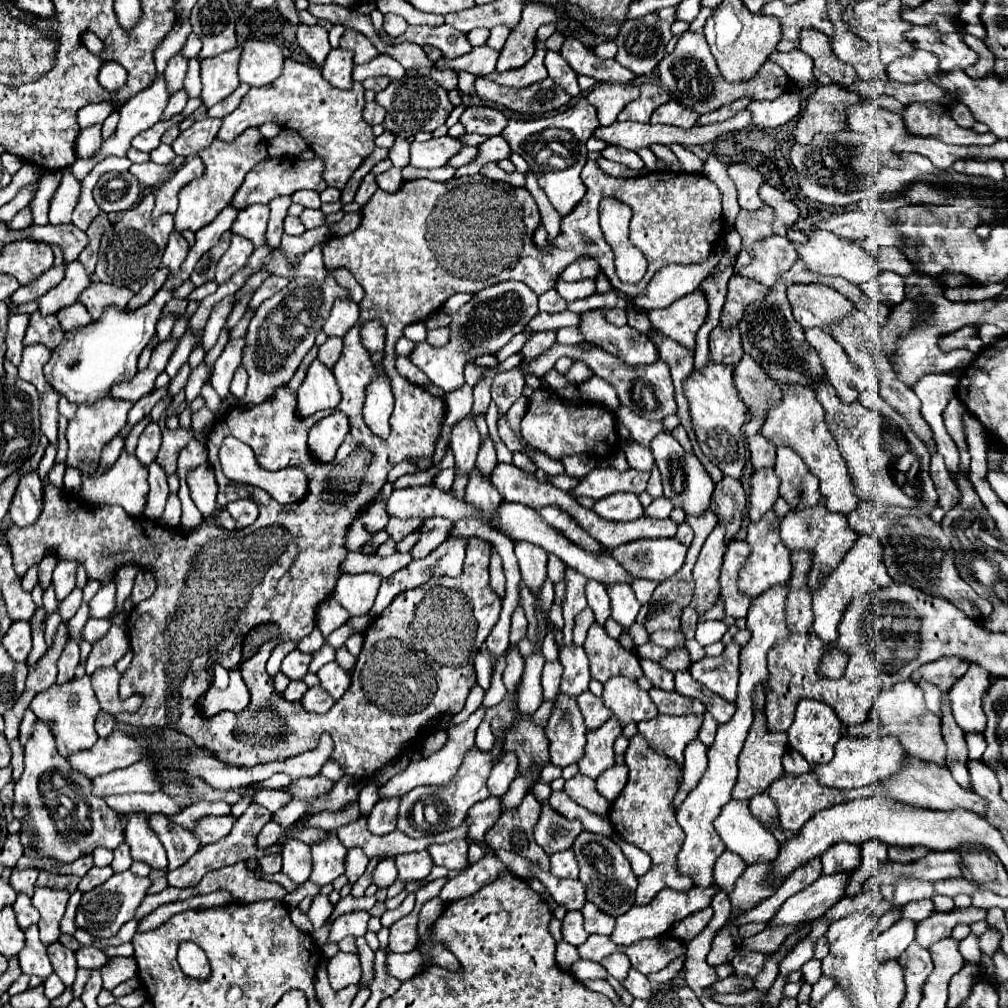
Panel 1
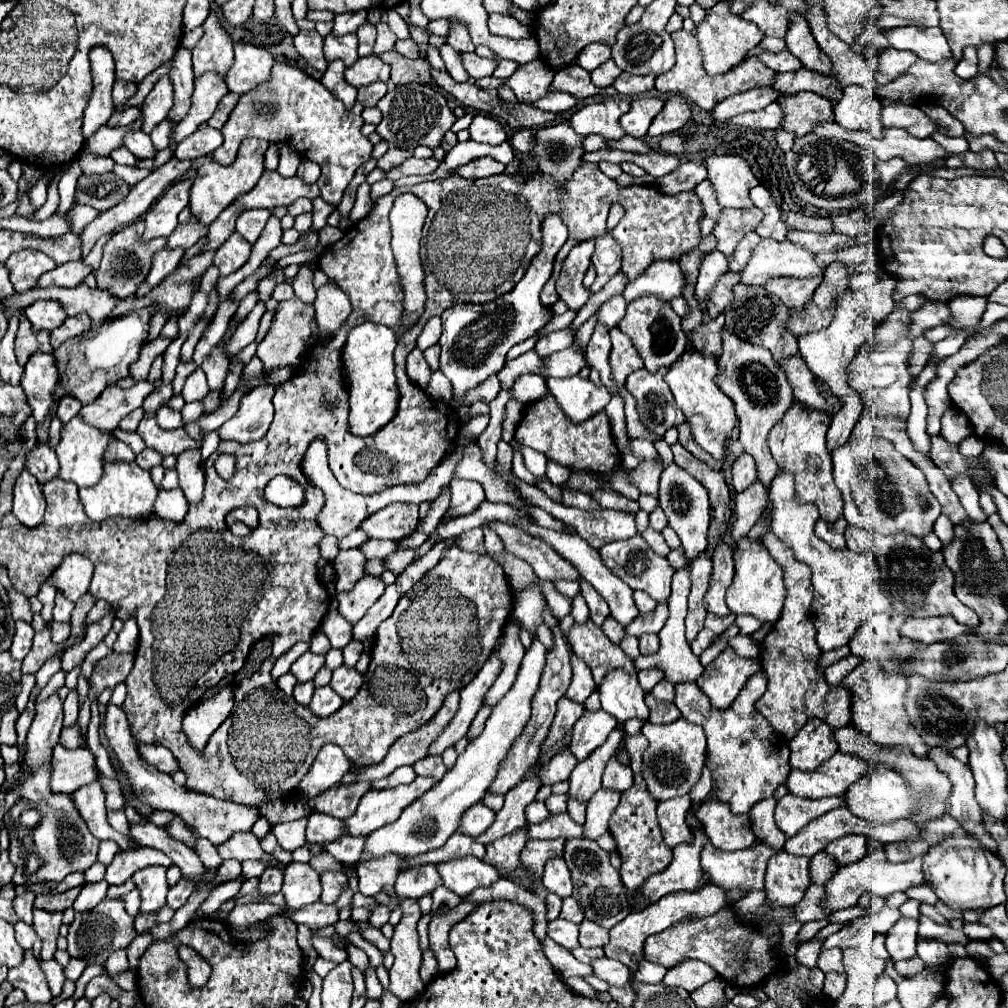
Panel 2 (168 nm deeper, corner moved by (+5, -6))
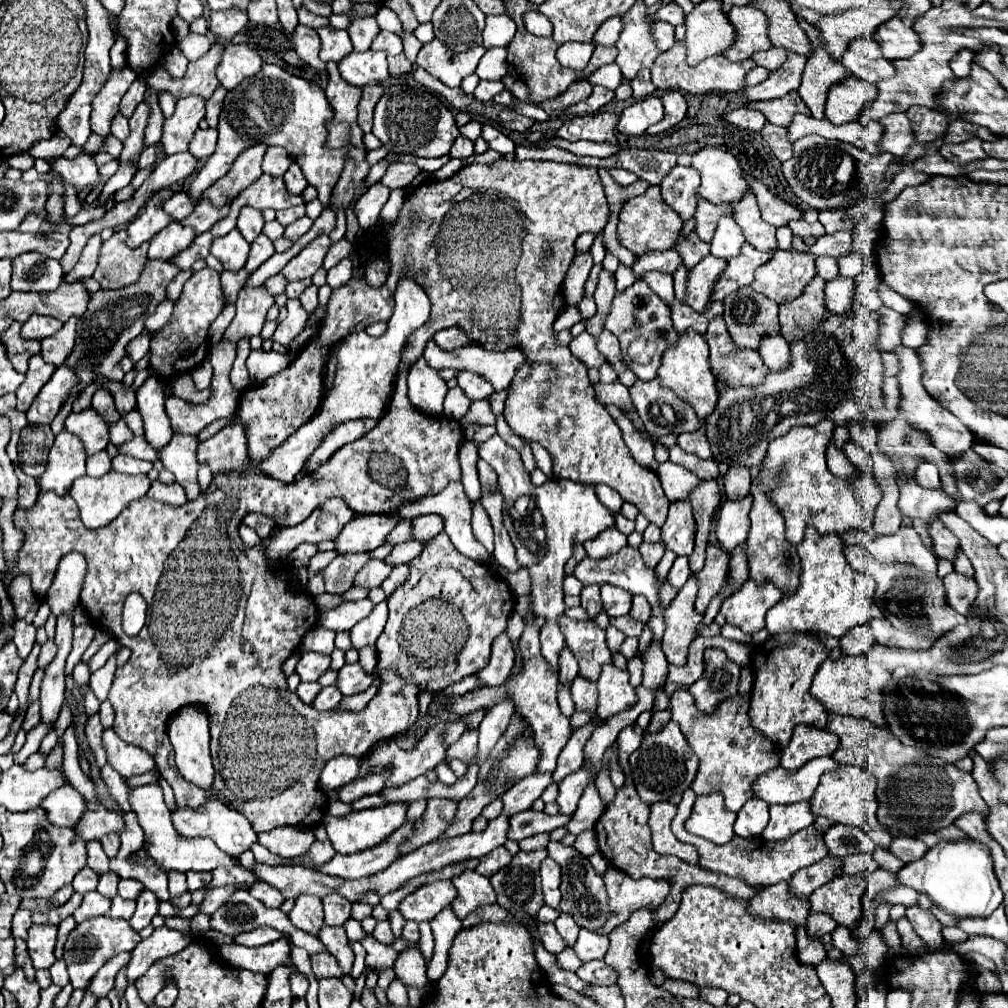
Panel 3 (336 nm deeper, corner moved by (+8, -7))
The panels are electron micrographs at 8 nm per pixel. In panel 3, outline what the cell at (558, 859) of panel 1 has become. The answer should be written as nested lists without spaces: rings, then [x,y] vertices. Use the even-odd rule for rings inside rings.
[[[547,857],[541,863],[541,877],[543,877],[543,897],[545,903],[553,909],[559,909],[559,901],[561,901],[561,891],[559,891],[559,883],[561,883],[561,867]]]

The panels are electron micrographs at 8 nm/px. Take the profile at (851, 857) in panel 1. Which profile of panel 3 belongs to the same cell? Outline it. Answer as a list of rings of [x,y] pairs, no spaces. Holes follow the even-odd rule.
[[[833,825],[823,835],[823,841],[829,849],[829,855],[843,857],[851,853],[873,853],[875,845],[867,833],[849,825]]]

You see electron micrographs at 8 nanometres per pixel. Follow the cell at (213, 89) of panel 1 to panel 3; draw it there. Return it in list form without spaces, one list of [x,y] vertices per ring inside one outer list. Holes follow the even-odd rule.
[[[189,95],[177,101],[173,117],[167,119],[163,125],[161,145],[165,155],[187,151],[195,131],[199,129],[199,121],[205,117],[205,103],[207,99],[197,95]]]

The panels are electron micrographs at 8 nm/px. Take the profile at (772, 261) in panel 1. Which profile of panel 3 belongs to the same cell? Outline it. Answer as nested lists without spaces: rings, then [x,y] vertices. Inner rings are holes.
[[[723,217],[717,223],[715,237],[711,241],[711,255],[719,259],[731,259],[741,253],[741,245],[745,243],[745,237],[741,233],[741,227],[735,223],[733,217]]]

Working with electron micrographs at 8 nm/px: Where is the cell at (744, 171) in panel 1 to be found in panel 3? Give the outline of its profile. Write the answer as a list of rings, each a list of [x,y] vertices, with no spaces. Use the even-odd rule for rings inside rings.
[[[705,147],[693,155],[691,165],[701,173],[699,197],[721,205],[737,203],[749,189],[739,161],[717,147]]]

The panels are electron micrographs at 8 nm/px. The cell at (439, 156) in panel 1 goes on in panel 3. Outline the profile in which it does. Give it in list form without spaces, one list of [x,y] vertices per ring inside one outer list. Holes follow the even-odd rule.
[[[393,163],[387,167],[387,173],[383,175],[381,183],[389,189],[407,187],[415,175],[419,175],[421,169],[415,163]]]

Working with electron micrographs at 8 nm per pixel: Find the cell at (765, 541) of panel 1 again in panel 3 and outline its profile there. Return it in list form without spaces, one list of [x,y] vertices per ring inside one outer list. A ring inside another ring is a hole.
[[[747,579],[737,593],[723,601],[721,613],[727,617],[727,623],[737,625],[751,635],[765,627],[765,613],[781,601],[781,597],[781,589],[769,579],[763,583]]]

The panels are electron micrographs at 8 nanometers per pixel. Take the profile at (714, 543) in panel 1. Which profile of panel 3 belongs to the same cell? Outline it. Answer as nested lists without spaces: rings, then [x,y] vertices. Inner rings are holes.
[[[691,573],[685,587],[677,593],[677,597],[671,601],[671,605],[665,611],[665,635],[663,635],[663,653],[669,663],[673,665],[685,665],[689,647],[699,637],[699,627],[703,623],[703,615],[699,615],[693,607],[695,597],[699,591],[697,575]]]

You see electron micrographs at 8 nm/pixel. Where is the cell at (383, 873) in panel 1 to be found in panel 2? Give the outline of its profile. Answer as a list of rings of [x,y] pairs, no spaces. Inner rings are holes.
[[[400,900],[400,908],[404,910],[404,916],[400,924],[394,928],[392,954],[396,962],[390,968],[388,990],[400,1002],[410,1002],[424,990],[420,978],[422,950],[418,944],[418,930],[416,930],[416,924],[420,920],[420,908],[414,900]]]

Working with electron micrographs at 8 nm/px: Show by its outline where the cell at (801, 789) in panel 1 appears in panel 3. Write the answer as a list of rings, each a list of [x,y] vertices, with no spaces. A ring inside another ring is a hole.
[[[793,803],[793,805],[771,805],[771,819],[765,831],[761,833],[765,841],[783,841],[793,833],[815,823],[811,803]]]

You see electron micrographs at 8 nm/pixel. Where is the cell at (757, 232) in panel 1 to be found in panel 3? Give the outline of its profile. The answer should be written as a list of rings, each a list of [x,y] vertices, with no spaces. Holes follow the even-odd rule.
[[[699,199],[699,205],[697,205],[697,211],[695,211],[695,219],[697,219],[697,225],[695,225],[695,233],[699,235],[701,241],[705,243],[711,243],[713,239],[713,233],[717,229],[717,221],[721,217],[733,217],[733,207],[731,205],[713,205],[705,199]]]

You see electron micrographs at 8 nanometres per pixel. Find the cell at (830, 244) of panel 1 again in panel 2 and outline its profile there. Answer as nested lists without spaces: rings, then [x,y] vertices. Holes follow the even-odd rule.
[[[764,240],[752,250],[752,258],[742,270],[742,284],[764,284],[774,276],[808,278],[822,274],[824,268],[814,260],[812,252],[790,240]]]

